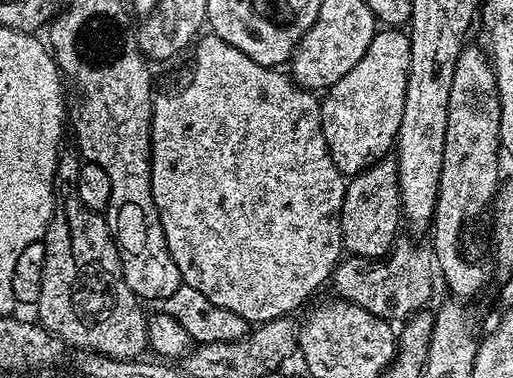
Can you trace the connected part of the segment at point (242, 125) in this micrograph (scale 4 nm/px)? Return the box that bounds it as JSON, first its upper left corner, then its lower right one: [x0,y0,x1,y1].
[152,36,346,323]

